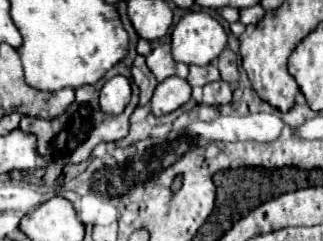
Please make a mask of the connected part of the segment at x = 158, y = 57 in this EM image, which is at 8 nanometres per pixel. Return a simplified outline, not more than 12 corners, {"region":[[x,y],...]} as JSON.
{"region":[[158,45],[146,63],[158,81],[188,75],[188,67],[172,59],[170,45]]}

